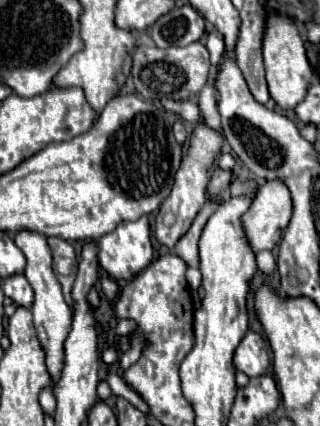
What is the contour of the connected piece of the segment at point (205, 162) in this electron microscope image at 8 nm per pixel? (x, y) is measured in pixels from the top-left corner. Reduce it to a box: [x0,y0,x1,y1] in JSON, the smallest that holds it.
[154,123,222,249]

